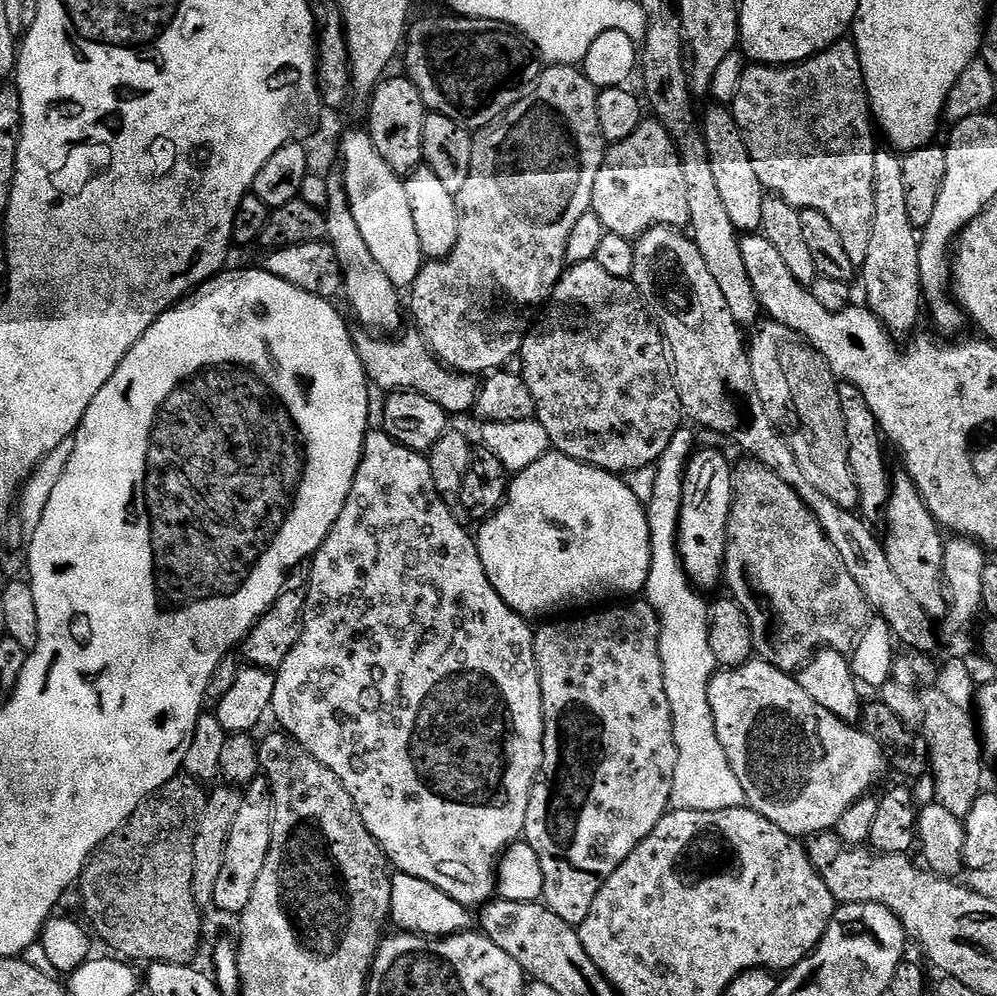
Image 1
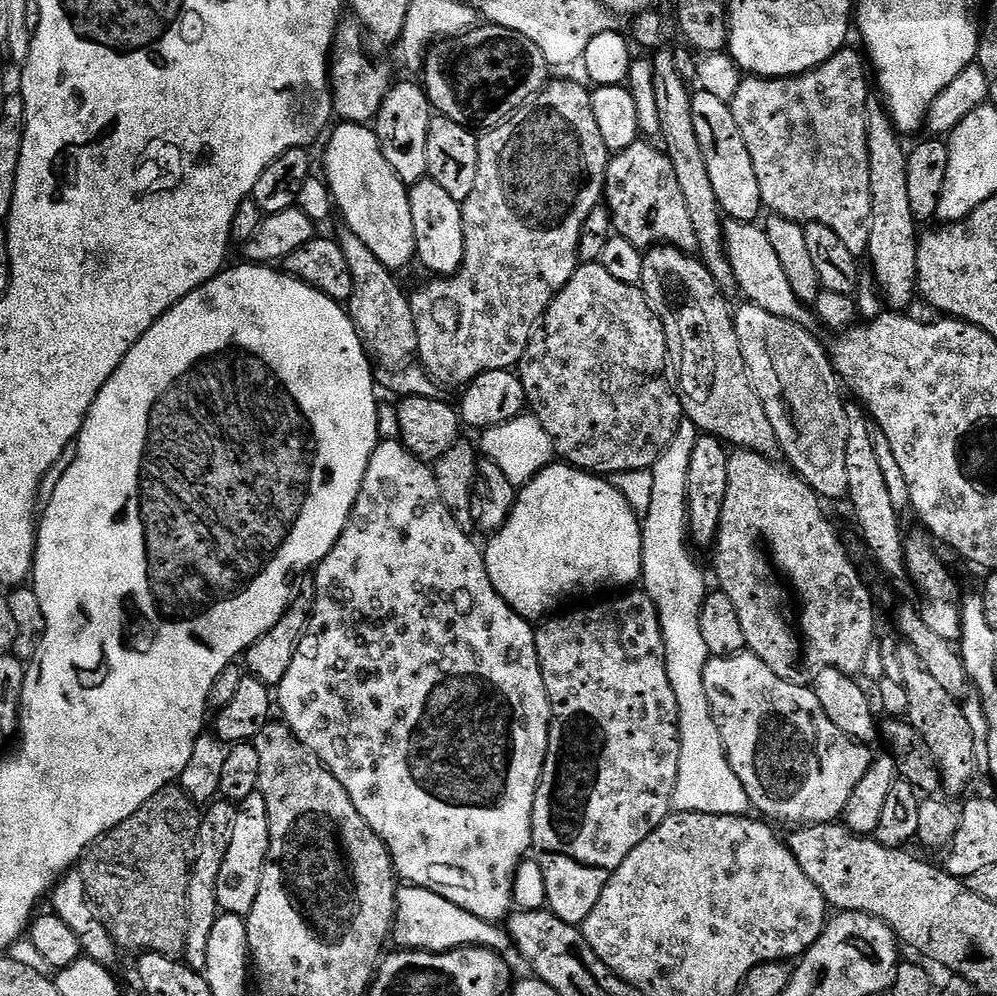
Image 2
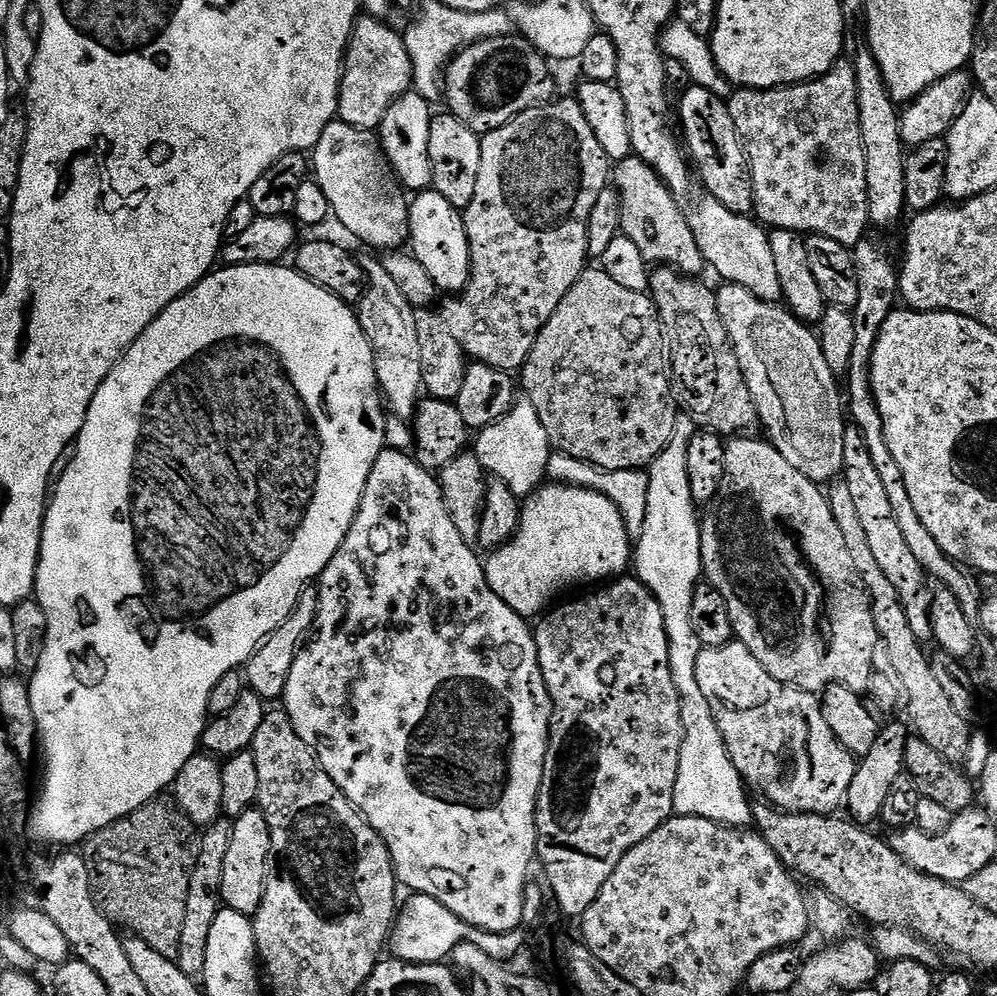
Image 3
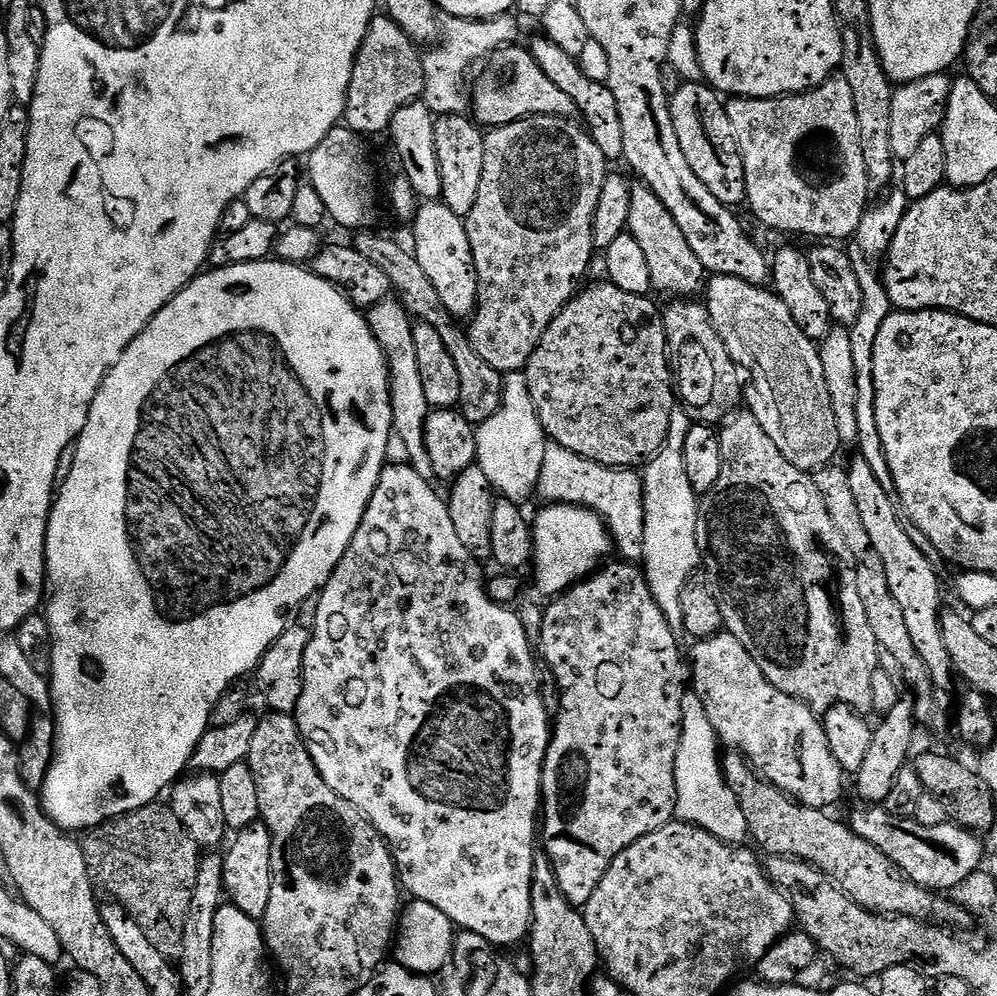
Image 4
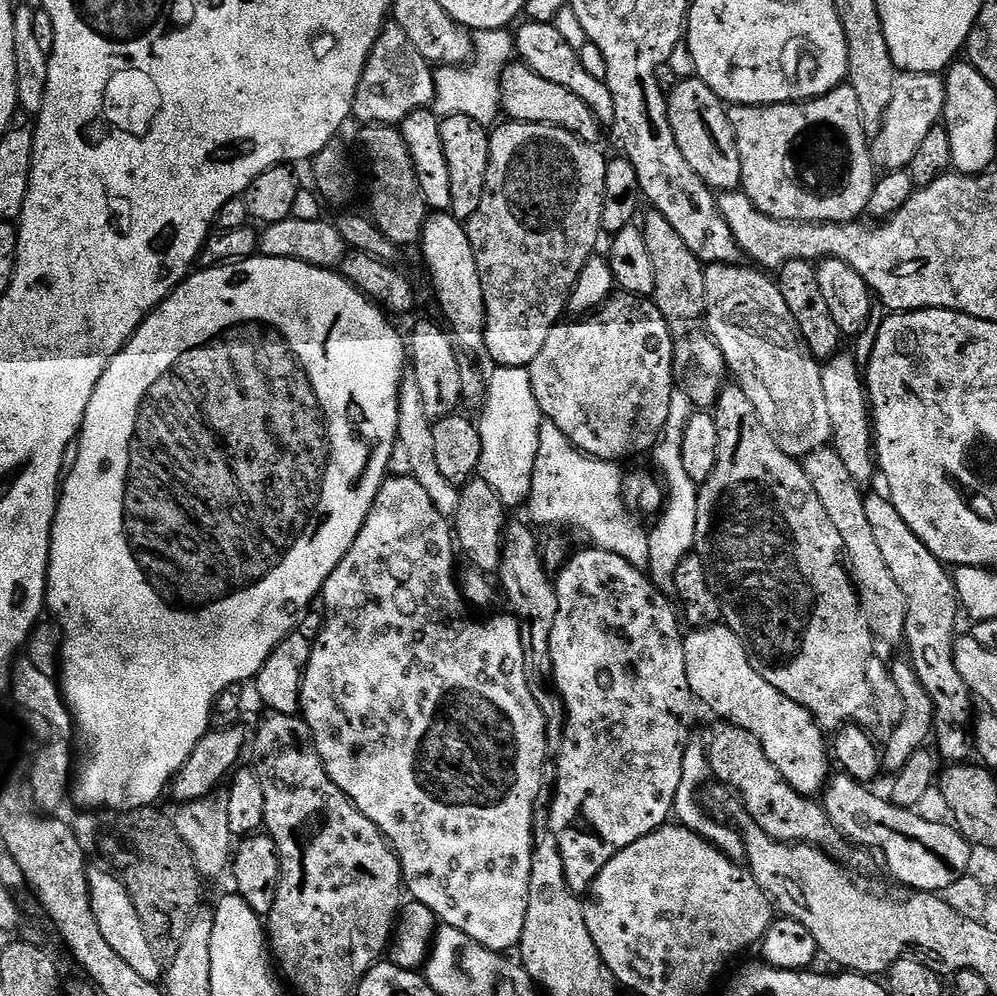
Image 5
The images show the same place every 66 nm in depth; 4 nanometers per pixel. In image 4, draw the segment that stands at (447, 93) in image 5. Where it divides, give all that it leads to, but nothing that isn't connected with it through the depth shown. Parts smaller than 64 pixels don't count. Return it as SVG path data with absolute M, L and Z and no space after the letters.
M513 13L490 20L447 17L441 25L440 45L429 47L422 56L424 62L422 103L436 116L467 113L470 108L468 71L497 49L515 45L519 41L517 39L520 36L520 23L521 19Z

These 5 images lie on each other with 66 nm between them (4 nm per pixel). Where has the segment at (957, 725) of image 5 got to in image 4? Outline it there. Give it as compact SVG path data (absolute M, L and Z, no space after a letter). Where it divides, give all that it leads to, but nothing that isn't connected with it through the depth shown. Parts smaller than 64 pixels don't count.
M859 454L853 456L852 464L847 465L850 490L854 494L862 523L866 526L866 534L874 550L878 550L878 558L882 558L886 582L890 582L890 590L898 601L898 606L902 606L902 614L906 617L906 626L909 627L910 639L914 641L918 658L922 658L922 662L926 664L926 670L930 672L930 678L937 689L948 690L952 680L954 681L954 669L940 625L945 605L943 606L944 592L940 589L940 576L936 573L937 565L928 561L926 554L922 554L918 547L910 542L905 521L900 521L902 512L893 493L882 488L878 476L871 470L866 458Z

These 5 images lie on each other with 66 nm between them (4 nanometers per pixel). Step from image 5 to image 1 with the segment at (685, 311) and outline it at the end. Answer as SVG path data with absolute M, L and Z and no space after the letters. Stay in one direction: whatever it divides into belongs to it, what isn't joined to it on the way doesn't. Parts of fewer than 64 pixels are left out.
M655 118L641 119L638 130L634 130L634 134L630 134L630 138L617 140L607 149L602 170L598 170L598 178L594 178L594 194L592 195L592 206L590 211L594 214L598 214L598 222L602 222L605 232L613 232L631 241L635 241L636 237L641 236L643 232L659 224L669 224L671 228L678 228L681 230L689 227L688 219L690 218L690 206L686 206L686 177L682 174L680 153L676 150L676 141L672 139L672 135L664 129L663 124L661 124L659 120Z

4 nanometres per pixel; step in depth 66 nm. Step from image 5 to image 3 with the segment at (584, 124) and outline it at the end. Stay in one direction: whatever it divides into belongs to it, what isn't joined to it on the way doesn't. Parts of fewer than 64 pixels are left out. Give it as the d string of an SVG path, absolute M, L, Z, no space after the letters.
M513 34L474 41L457 52L446 69L447 111L475 132L498 130L527 108L549 103L557 95L548 64L527 36Z

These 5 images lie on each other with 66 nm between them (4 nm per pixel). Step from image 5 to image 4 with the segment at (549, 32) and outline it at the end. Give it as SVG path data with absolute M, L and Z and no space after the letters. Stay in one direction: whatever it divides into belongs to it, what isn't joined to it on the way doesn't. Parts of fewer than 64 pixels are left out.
M537 36L537 40L530 44L532 57L542 66L542 70L546 70L546 76L550 78L550 82L554 82L554 86L559 86L564 93L570 94L570 98L574 98L579 115L584 115L583 127L588 129L590 138L594 138L598 150L602 150L602 154L610 162L623 161L626 141L622 134L622 117L618 115L618 102L608 85L586 78L586 74L582 74L577 57L566 54L562 46L558 46L547 36Z

